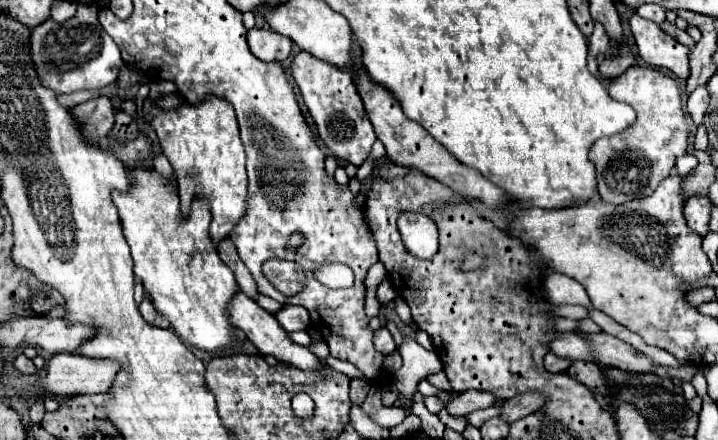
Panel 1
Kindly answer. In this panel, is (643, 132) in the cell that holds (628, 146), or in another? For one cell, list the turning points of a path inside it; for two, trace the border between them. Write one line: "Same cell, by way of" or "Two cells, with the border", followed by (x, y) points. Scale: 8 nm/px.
Same cell, by way of (632, 135)

